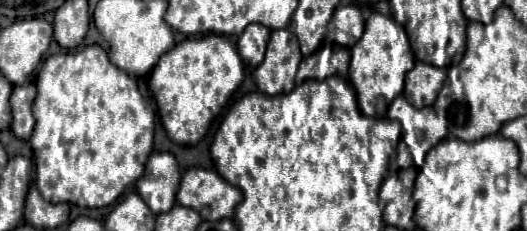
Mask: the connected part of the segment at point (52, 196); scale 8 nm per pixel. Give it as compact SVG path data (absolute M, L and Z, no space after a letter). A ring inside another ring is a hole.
M99 44L85 46L77 52L53 54L43 62L37 74L33 116L35 130L29 144L37 166L35 184L47 202L69 202L83 208L109 206L127 186L143 176L143 164L153 150L155 111L141 96L135 78L115 68Z

